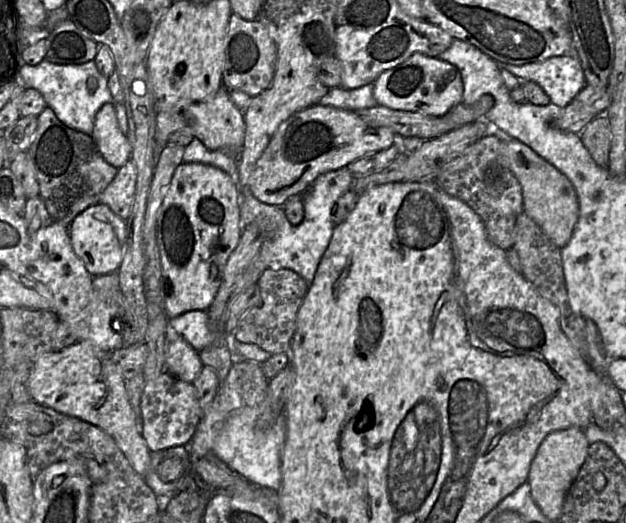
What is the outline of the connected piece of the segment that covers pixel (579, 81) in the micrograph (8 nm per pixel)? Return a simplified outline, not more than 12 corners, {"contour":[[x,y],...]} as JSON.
{"contour":[[573,55],[498,64],[566,107],[587,85]]}

